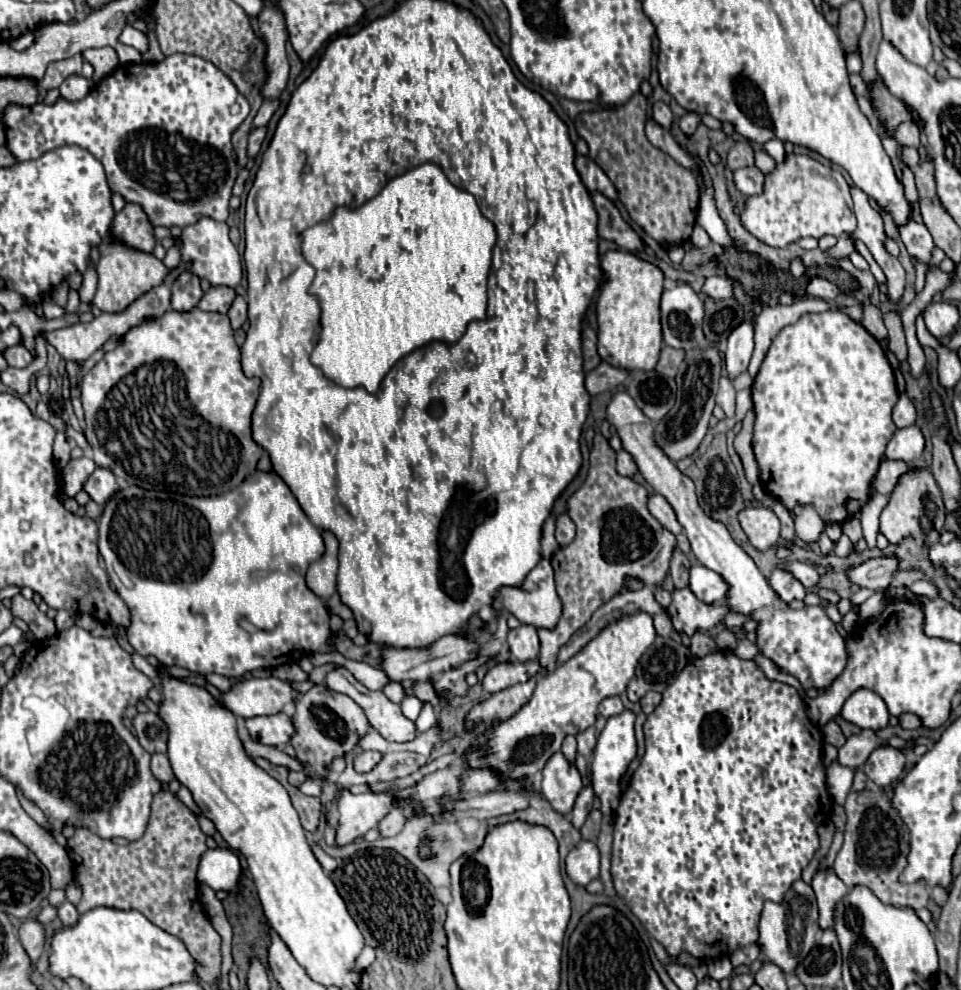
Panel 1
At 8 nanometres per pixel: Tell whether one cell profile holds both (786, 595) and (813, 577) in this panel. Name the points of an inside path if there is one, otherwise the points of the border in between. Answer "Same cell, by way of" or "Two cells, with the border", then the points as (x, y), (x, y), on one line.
Two cells, with the border (781, 566), (791, 572), (807, 589)

